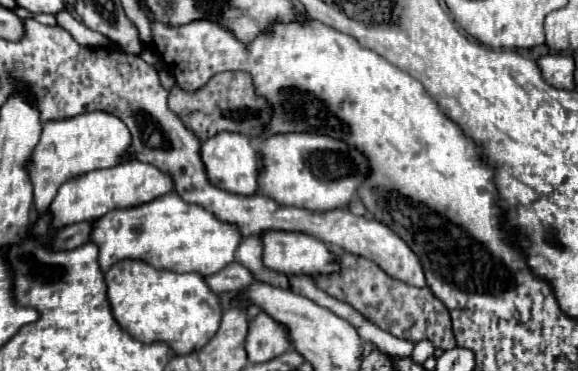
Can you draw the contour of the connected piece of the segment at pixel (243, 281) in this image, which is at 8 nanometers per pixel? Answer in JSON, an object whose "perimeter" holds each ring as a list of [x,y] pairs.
{"perimeter":[[[240,263],[228,265],[228,269],[222,269],[220,273],[208,277],[208,285],[212,285],[212,289],[216,289],[216,293],[228,293],[228,291],[236,293],[236,291],[250,287],[252,283],[254,283],[254,277],[252,277],[250,269],[246,269]]]}

